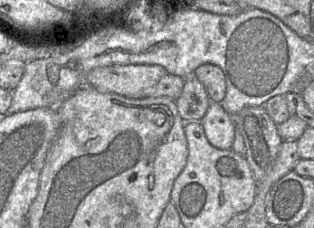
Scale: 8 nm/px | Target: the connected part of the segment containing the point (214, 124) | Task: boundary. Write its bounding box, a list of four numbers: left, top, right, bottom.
[200,102,235,149]

